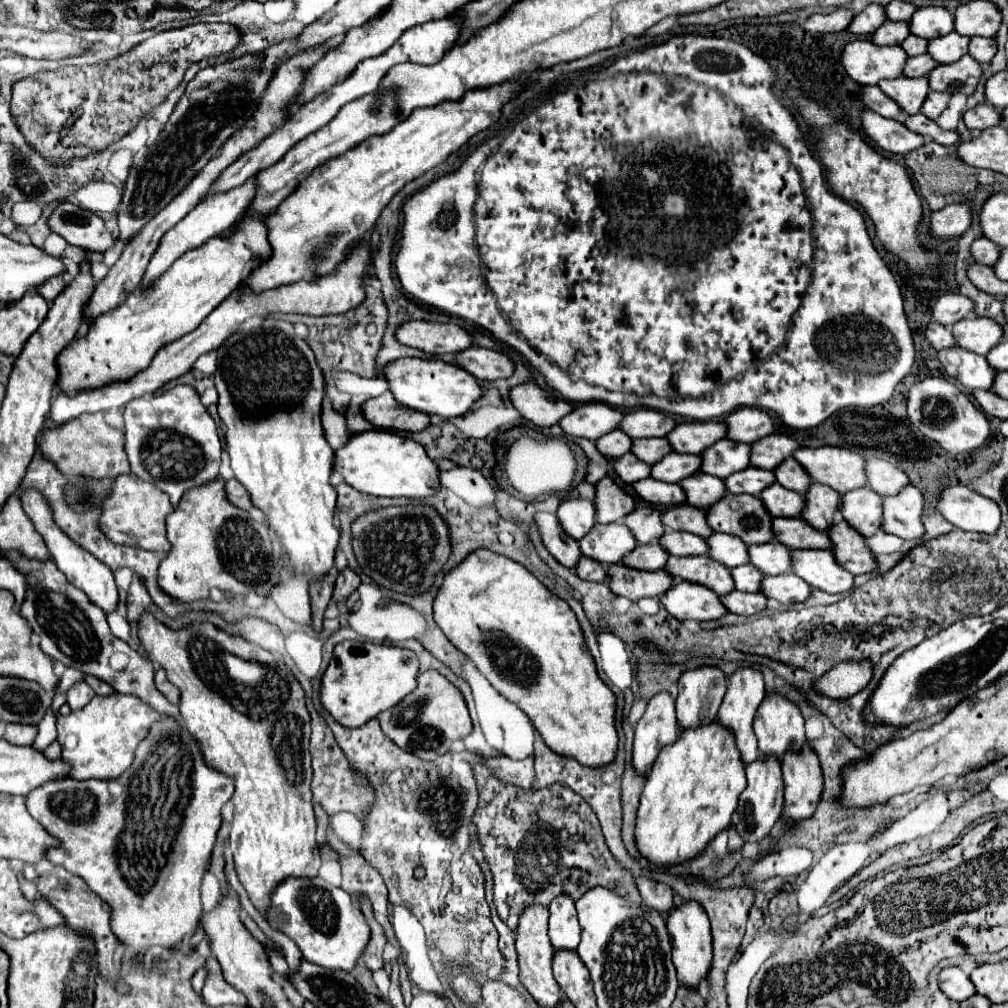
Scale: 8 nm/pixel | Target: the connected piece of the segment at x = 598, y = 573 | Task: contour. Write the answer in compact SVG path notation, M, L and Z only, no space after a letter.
M581 557L577 563L575 573L585 579L585 581L599 581L599 583L607 583L607 567L599 565L597 561L591 561L589 557Z

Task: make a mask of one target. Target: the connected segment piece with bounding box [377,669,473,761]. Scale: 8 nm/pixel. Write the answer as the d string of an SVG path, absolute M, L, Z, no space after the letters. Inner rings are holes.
M425 671L417 677L417 689L411 691L399 705L383 711L377 715L381 721L381 727L385 735L395 741L401 749L433 761L447 753L451 743L455 739L465 739L473 731L473 721L469 717L467 703L463 699L463 693L447 681L439 671Z

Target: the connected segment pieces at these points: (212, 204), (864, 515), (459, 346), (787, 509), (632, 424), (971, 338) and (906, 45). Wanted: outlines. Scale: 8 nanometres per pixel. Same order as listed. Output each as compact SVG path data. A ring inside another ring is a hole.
M249 177L243 185L239 185L235 189L229 189L227 193L209 193L205 199L201 199L201 203L191 213L187 213L187 217L183 217L173 229L169 229L163 235L163 239L161 239L157 251L153 253L153 257L149 261L149 267L143 275L141 289L151 287L153 281L159 279L173 265L173 261L177 261L183 253L203 245L209 237L215 237L221 231L229 229L243 215L243 209L247 209L247 201L251 201L251 197L255 197L255 177Z
M869 487L853 489L841 499L841 515L861 535L871 537L881 529L883 497L879 497L879 493Z
M407 321L397 329L397 339L403 345L421 349L431 355L457 353L471 347L473 337L455 323Z
M779 483L763 489L761 501L771 517L799 517L803 511L803 495L781 487Z
M635 409L623 417L619 429L623 429L633 439L641 439L667 437L667 433L671 433L671 429L675 427L677 421L667 413L659 413L655 409Z
M989 317L963 319L955 323L951 331L959 347L979 355L987 355L1003 339L1003 327Z
M909 35L909 37L903 41L901 47L907 51L909 57L913 57L913 55L921 55L921 53L927 53L927 39Z

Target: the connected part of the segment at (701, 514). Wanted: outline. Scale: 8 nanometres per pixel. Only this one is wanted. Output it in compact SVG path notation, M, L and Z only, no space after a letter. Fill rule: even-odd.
M673 505L673 507L667 507L665 509L665 515L663 515L663 523L667 529L673 529L673 531L689 531L689 533L695 533L695 535L701 535L701 537L711 537L713 529L707 525L707 517L705 517L707 509L699 509L699 507L693 507L693 505Z

